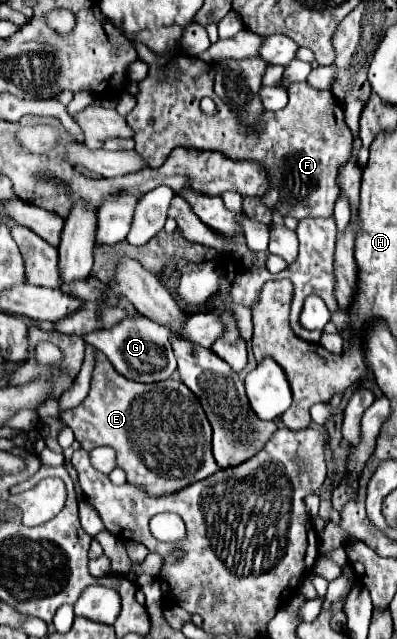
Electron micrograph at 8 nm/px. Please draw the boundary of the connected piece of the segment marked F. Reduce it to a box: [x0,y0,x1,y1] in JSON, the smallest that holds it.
[127,44,351,220]

